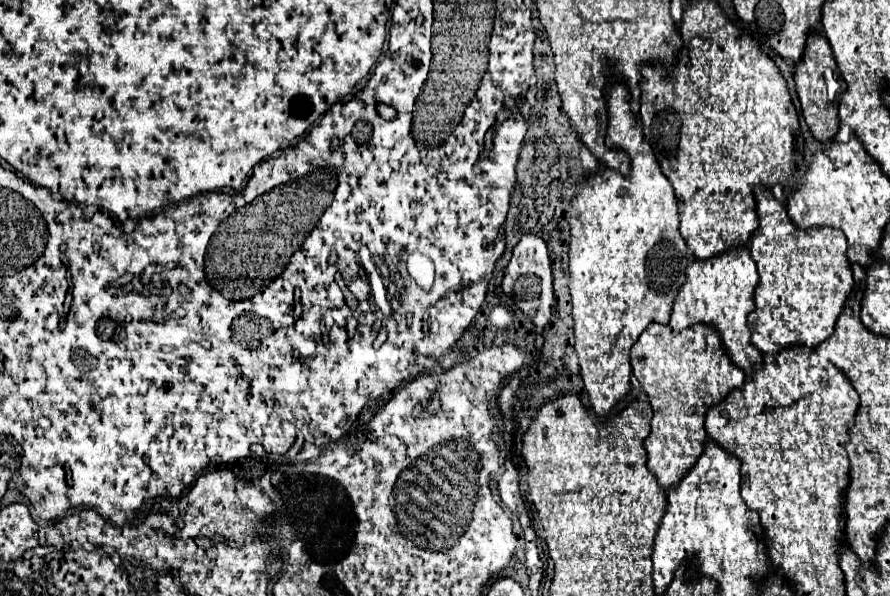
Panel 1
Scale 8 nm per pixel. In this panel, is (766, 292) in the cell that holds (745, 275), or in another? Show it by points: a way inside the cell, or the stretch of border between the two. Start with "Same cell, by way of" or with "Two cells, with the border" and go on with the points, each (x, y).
Two cells, with the border (748, 247), (759, 275), (758, 286), (754, 293), (755, 307), (753, 312), (749, 314), (748, 327), (751, 331), (751, 344), (764, 355)

